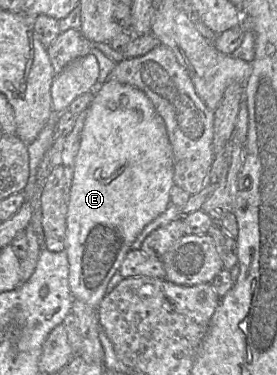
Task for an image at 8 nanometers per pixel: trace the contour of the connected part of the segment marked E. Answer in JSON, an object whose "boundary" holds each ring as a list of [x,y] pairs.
{"boundary":[[[106,80],[94,90],[94,97],[87,108],[87,116],[82,129],[80,147],[75,158],[66,219],[66,251],[69,262],[69,287],[73,298],[97,309],[106,295],[106,289],[110,280],[114,274],[119,271],[126,254],[132,249],[132,244],[138,235],[146,225],[162,214],[171,202],[170,191],[174,185],[174,159],[165,123],[143,91],[132,85],[112,80]]]}

